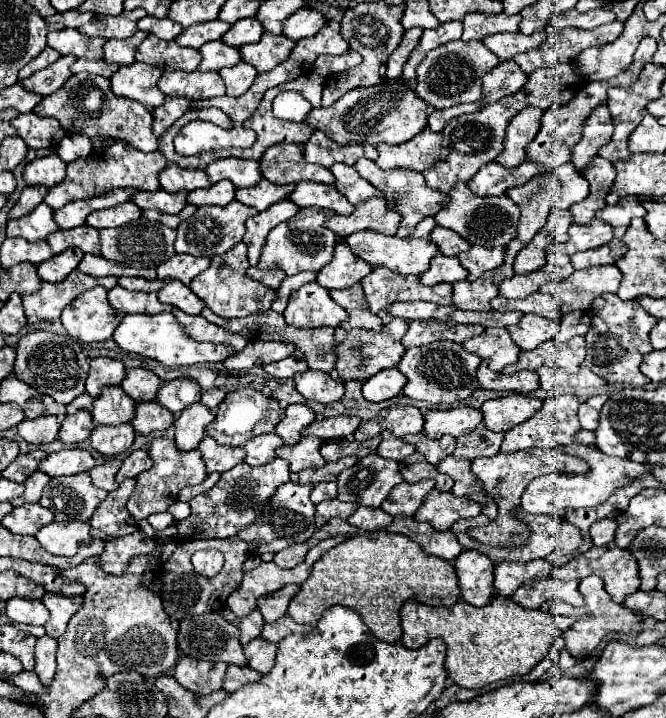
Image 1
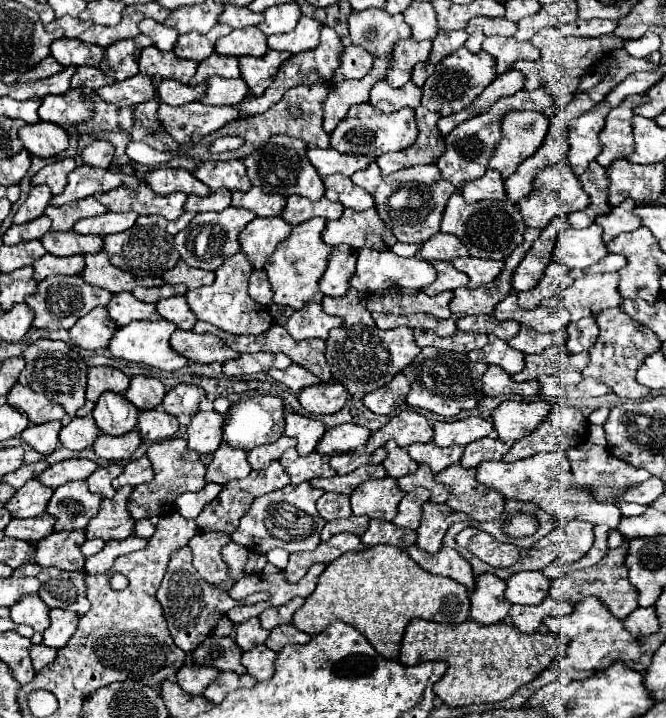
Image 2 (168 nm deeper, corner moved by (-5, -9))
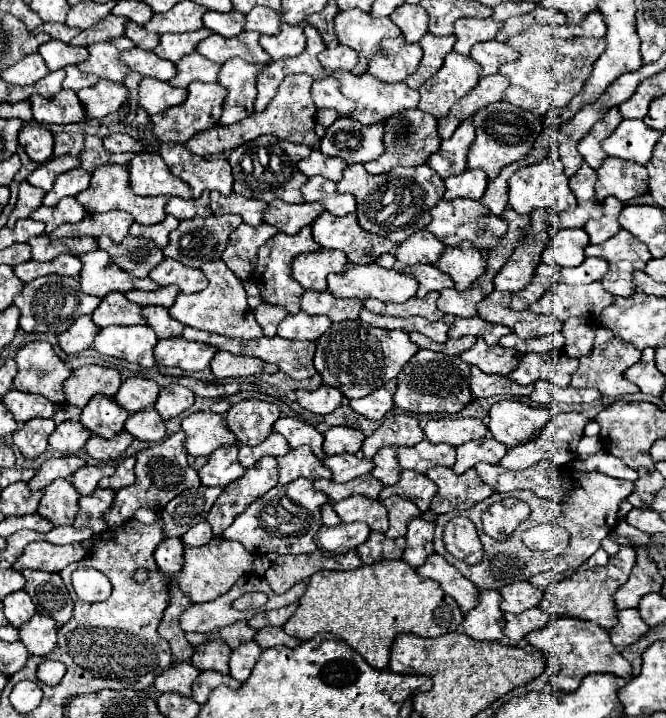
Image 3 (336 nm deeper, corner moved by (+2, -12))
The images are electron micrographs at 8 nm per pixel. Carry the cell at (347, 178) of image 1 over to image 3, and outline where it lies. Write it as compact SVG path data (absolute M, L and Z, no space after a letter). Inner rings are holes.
M312 176L302 186L302 196L306 202L320 202L326 212L334 216L346 216L356 210L356 200L352 194L340 194L336 184L322 176Z

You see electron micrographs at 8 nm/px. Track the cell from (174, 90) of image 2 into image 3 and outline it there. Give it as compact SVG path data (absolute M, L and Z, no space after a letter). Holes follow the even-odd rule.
M144 78L138 86L138 102L148 114L158 114L170 106L182 104L186 100L186 90L172 88L168 82L156 78Z

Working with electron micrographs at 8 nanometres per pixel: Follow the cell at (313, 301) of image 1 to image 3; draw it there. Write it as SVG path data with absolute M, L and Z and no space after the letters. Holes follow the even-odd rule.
M300 310L298 314L288 314L280 322L278 336L290 340L318 340L330 328L330 324L332 322L326 316L310 316Z

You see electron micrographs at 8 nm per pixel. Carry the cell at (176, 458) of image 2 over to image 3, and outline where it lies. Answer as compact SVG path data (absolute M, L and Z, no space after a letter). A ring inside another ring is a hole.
M176 432L168 436L162 444L150 446L146 450L140 450L136 454L136 482L130 488L116 490L114 504L110 506L110 512L106 512L104 520L110 528L120 526L122 522L130 520L138 508L150 508L154 512L160 512L174 496L182 494L184 490L198 488L200 486L200 476L194 468L188 466L188 452L184 446L184 432Z

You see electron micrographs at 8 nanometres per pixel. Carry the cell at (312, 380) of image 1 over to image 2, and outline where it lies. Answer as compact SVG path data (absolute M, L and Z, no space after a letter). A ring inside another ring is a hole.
M333 381L333 383L319 383L319 385L305 387L299 393L299 403L311 413L331 415L345 405L347 397L349 397L347 389L341 383Z

